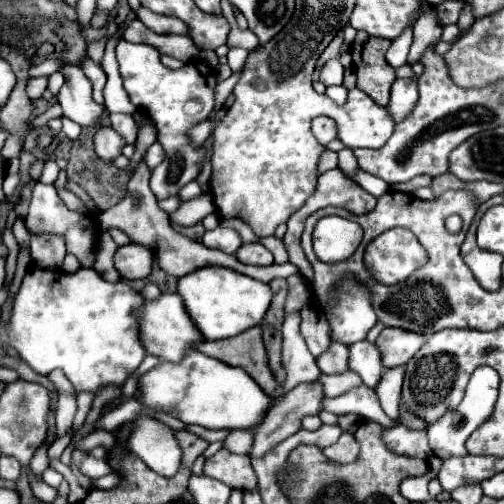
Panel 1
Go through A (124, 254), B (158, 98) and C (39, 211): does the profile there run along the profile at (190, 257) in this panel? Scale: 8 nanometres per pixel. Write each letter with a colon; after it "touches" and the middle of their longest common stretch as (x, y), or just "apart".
A: touches (152, 252)
B: touches (151, 188)
C: touches (96, 223)

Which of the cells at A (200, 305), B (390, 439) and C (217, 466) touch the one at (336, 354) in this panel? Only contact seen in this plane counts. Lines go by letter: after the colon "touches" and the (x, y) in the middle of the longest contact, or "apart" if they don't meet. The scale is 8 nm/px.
A: apart
B: apart
C: apart

